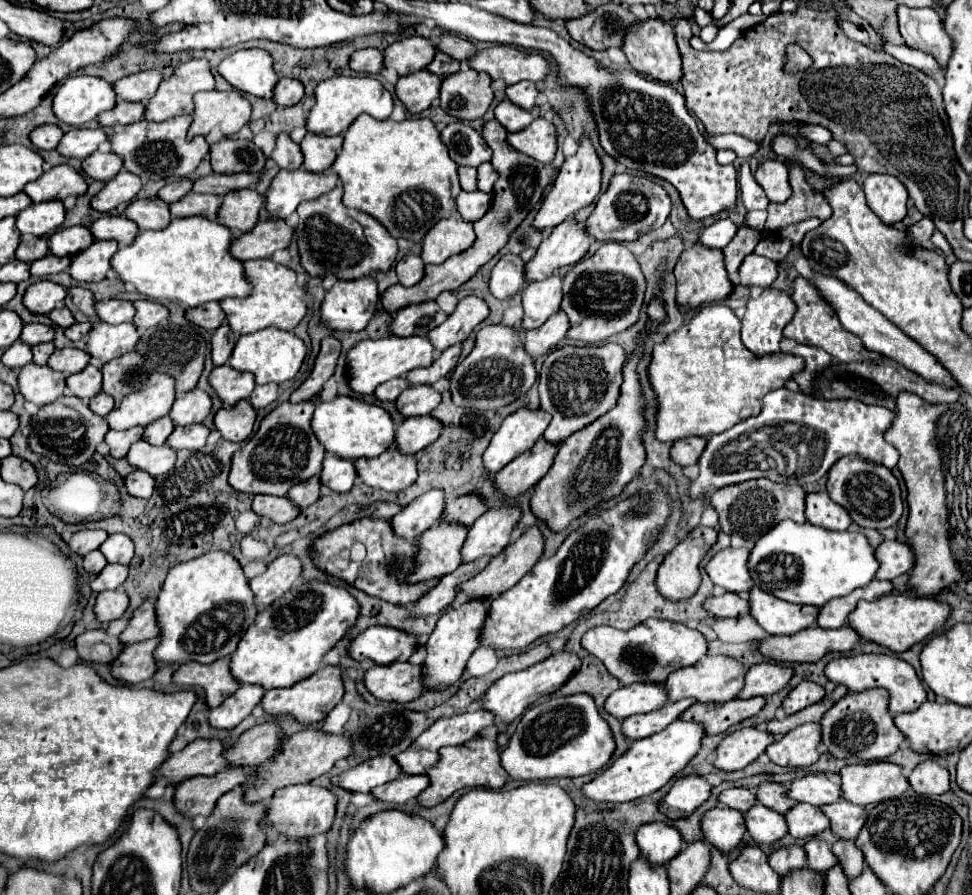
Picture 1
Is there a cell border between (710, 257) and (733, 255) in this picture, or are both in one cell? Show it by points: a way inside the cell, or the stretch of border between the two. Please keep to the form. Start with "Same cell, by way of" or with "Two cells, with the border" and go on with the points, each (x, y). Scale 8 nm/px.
Two cells, with the border (723, 249), (724, 266), (726, 267), (726, 272), (728, 272), (730, 282), (732, 282), (734, 286)

